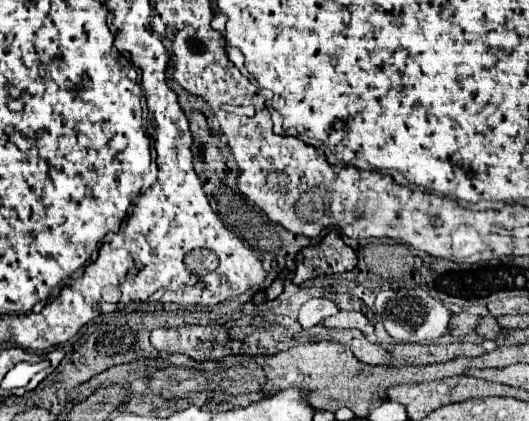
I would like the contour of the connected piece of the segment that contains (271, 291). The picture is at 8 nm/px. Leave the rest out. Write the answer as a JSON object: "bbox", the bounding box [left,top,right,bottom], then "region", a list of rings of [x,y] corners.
{"bbox":[265,271,287,300],"region":[[[287,271],[282,272],[271,284],[269,288],[265,290],[265,294],[268,300],[277,298],[283,292],[283,285]]]}

